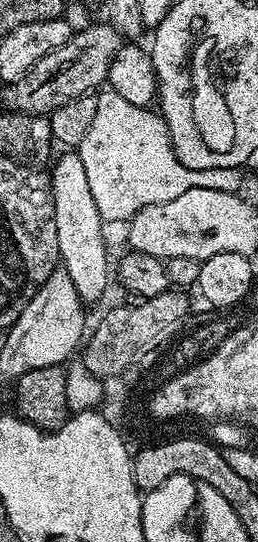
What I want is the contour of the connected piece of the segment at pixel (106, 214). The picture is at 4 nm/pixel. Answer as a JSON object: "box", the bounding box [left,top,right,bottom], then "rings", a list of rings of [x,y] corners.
{"box":[76,90,242,221],"rings":[[[102,90],[97,93],[96,114],[92,118],[92,127],[78,145],[76,151],[83,160],[85,173],[88,178],[89,189],[92,190],[93,201],[102,215],[103,221],[129,221],[144,206],[172,202],[180,198],[180,194],[188,194],[188,190],[224,190],[238,192],[242,184],[242,172],[237,168],[213,168],[212,170],[192,170],[186,168],[176,158],[174,147],[168,134],[168,126],[157,111],[147,107],[140,108],[132,105],[125,98],[120,98],[111,90]]]}

